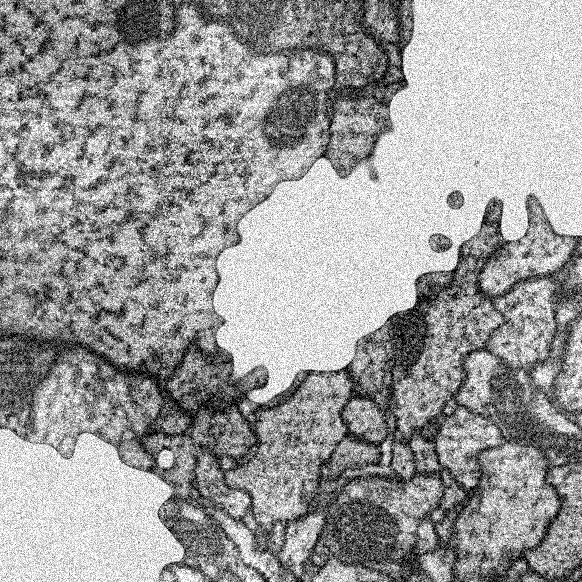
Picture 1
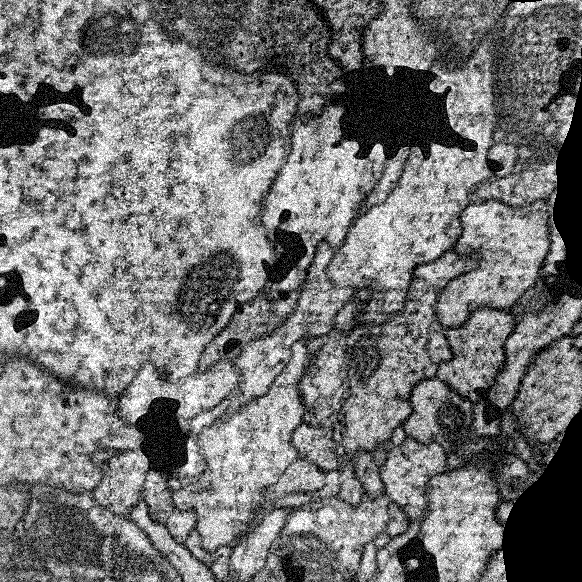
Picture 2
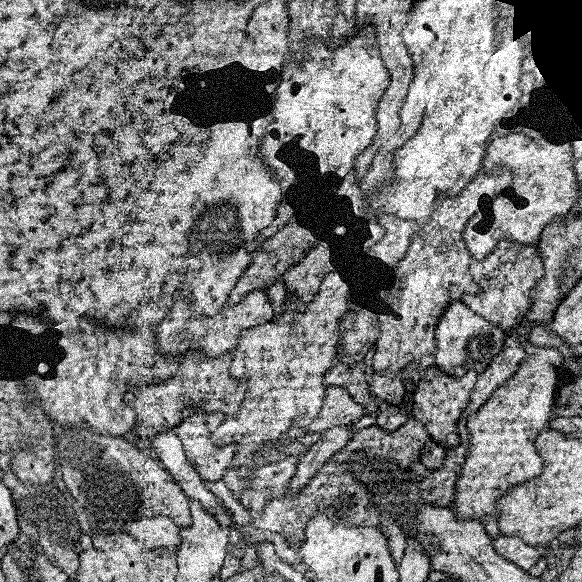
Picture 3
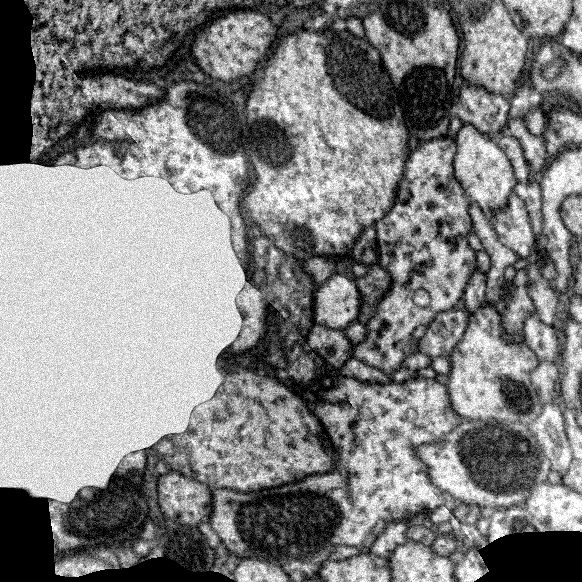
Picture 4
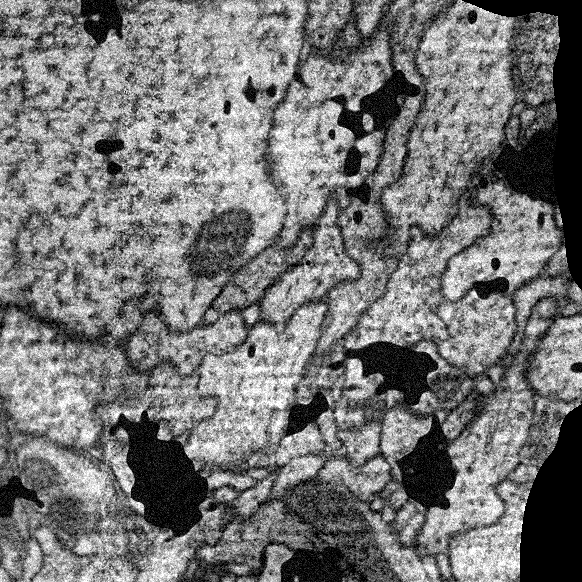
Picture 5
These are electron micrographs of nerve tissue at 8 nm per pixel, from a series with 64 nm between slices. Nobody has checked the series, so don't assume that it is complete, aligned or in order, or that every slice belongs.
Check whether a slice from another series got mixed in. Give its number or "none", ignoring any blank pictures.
4

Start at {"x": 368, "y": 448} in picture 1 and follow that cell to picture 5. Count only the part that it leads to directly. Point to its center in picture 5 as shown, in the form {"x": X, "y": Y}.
{"x": 302, "y": 437}

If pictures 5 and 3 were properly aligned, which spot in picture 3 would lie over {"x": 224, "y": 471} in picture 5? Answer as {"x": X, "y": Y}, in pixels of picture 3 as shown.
{"x": 262, "y": 439}

